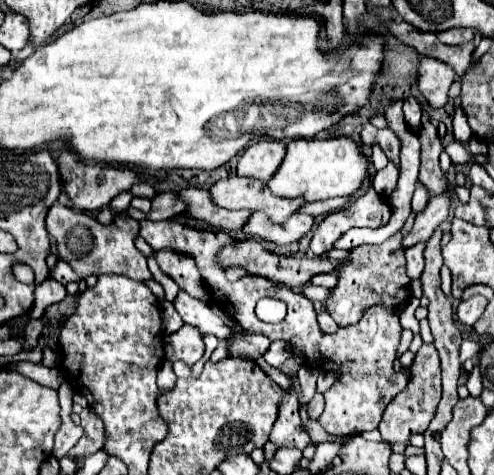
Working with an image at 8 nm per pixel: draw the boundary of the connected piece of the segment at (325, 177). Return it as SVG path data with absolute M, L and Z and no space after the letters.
M334 137L334 139L294 139L288 143L286 155L278 167L278 171L266 181L268 189L272 191L272 195L276 197L284 197L284 199L298 199L302 197L304 201L320 201L320 199L332 199L332 197L348 197L352 195L364 181L366 177L366 167L368 167L368 159L358 151L356 143L350 141L348 137Z

